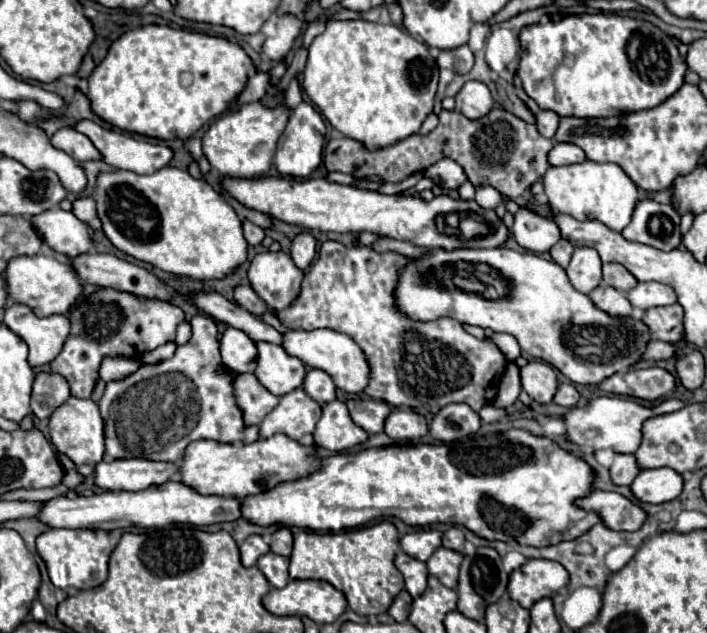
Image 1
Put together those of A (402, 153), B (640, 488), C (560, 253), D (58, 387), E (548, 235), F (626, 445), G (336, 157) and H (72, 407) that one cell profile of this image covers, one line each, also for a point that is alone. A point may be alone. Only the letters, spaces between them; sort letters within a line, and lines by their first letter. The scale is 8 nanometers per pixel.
A G
B
C
D
E
F
H

